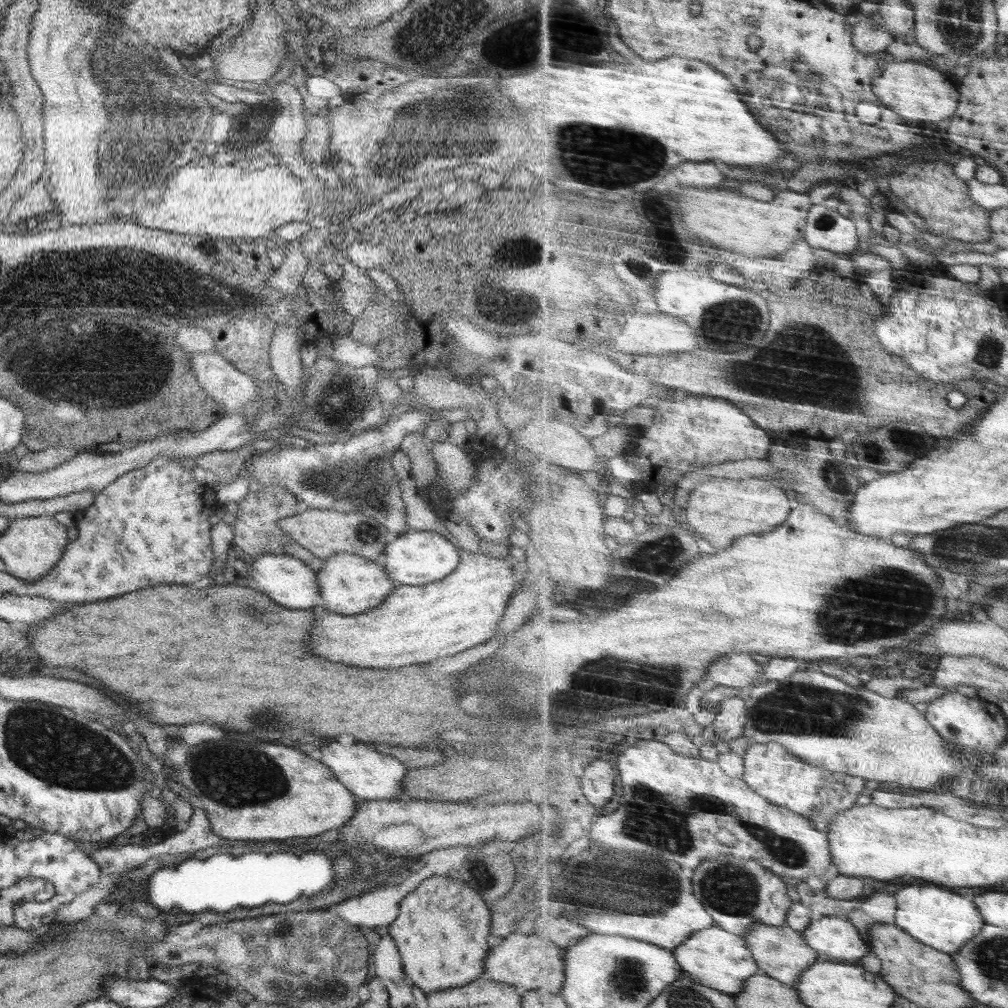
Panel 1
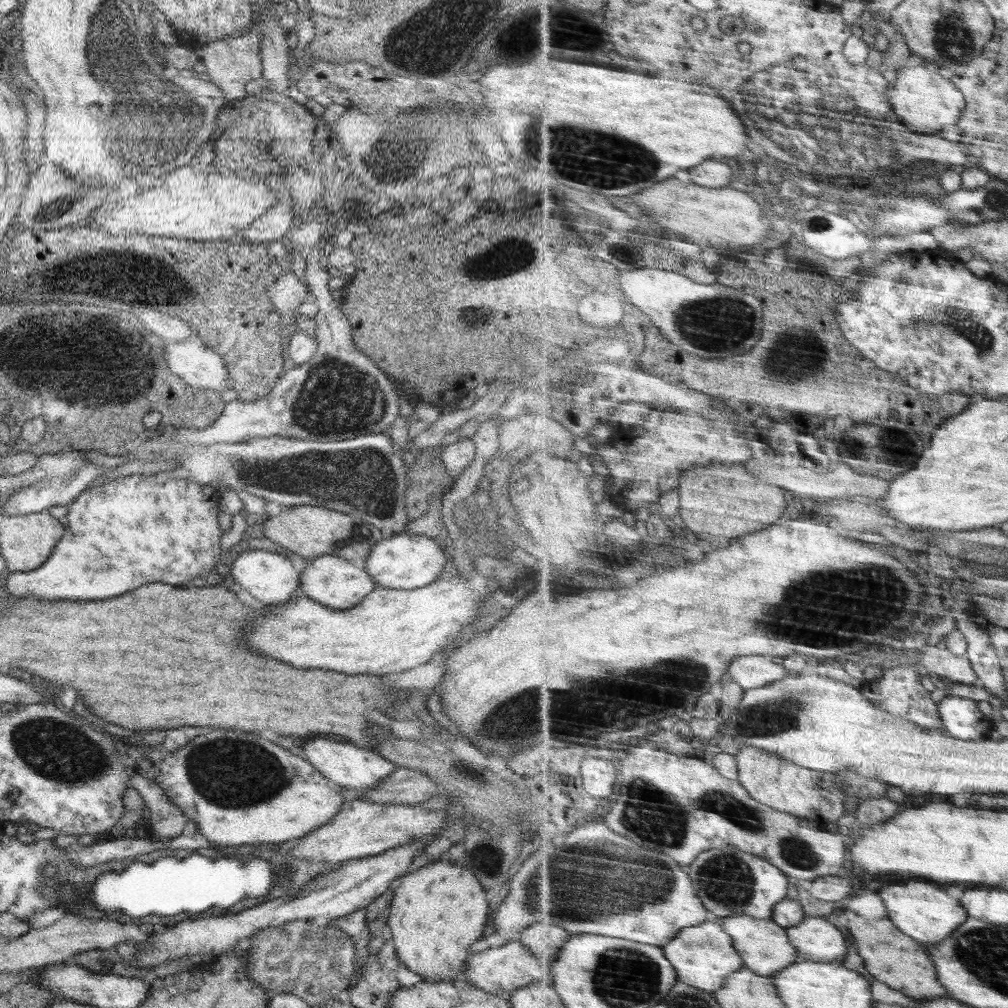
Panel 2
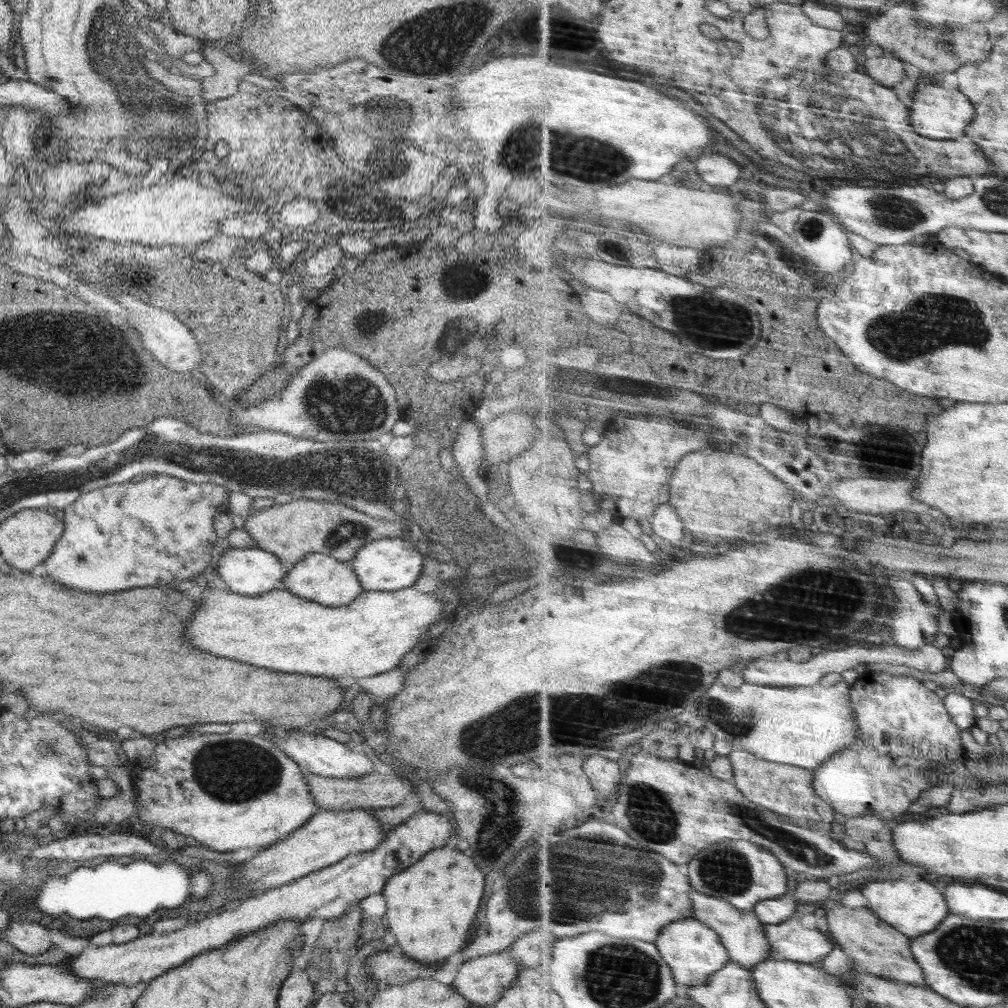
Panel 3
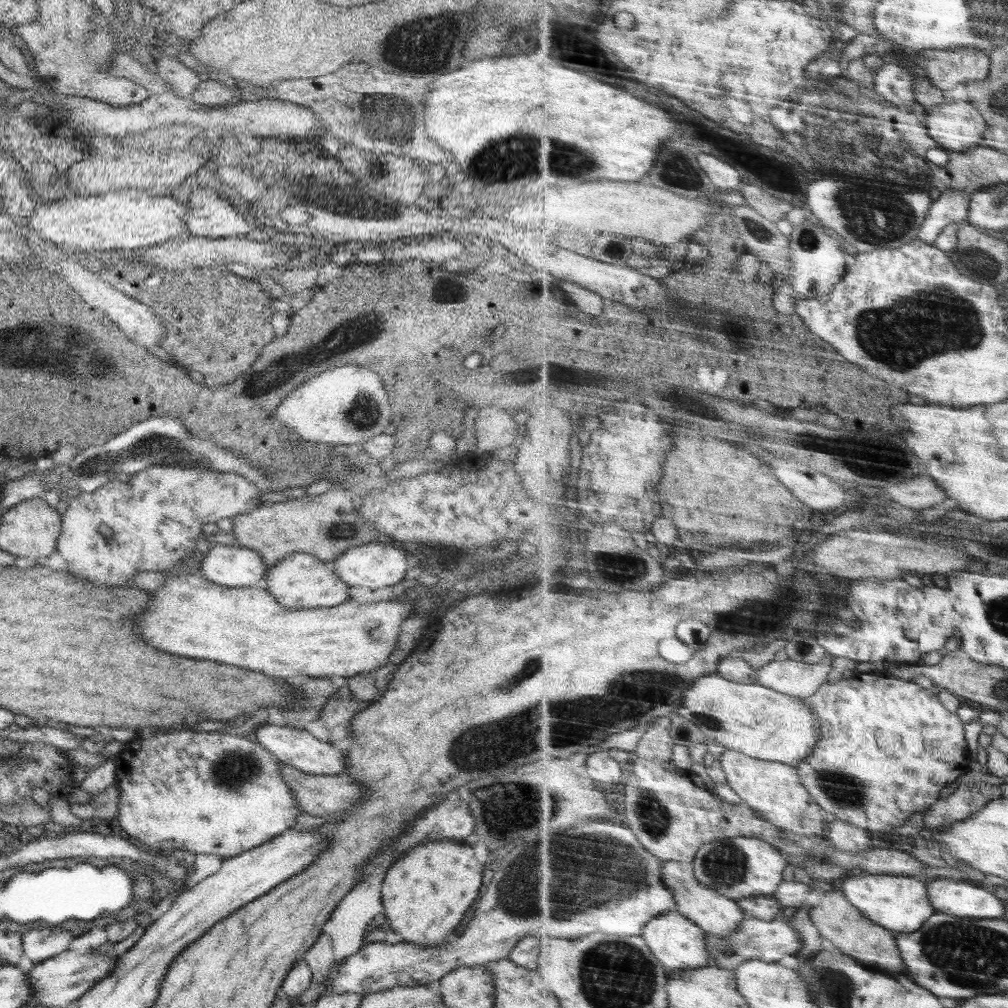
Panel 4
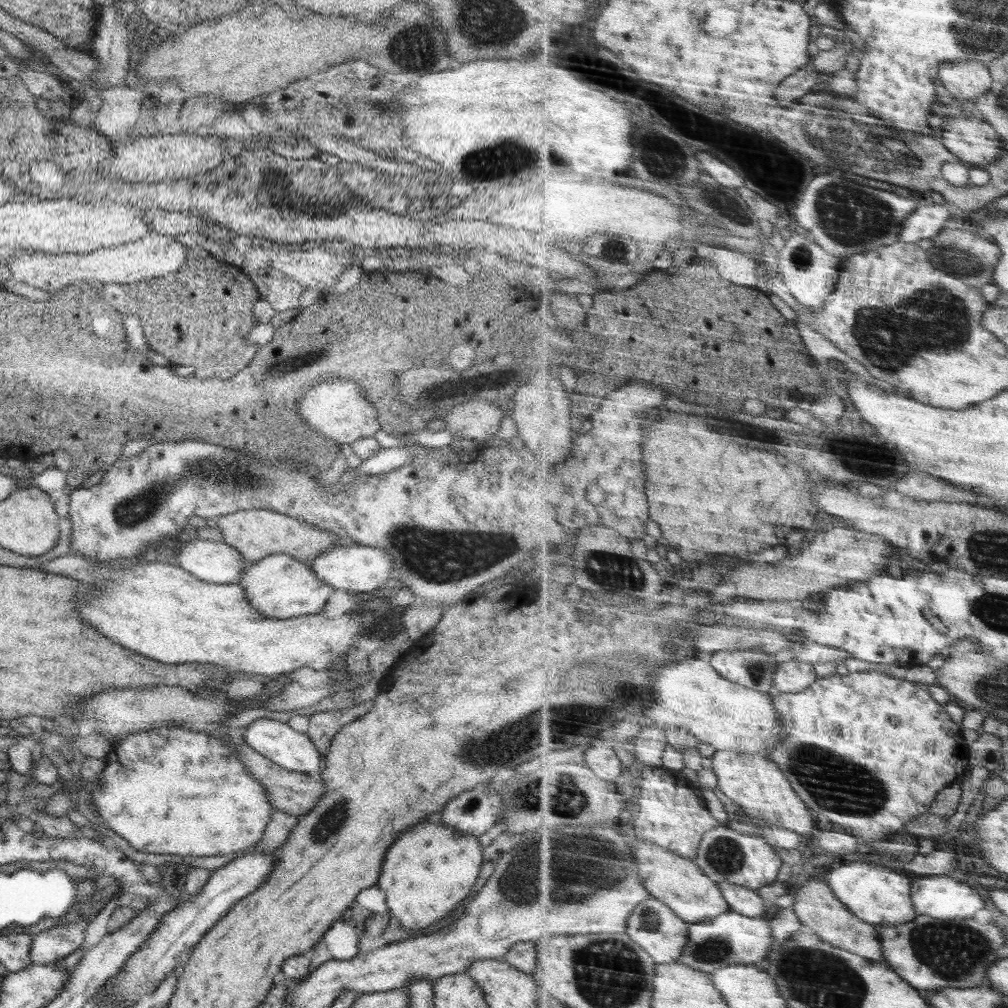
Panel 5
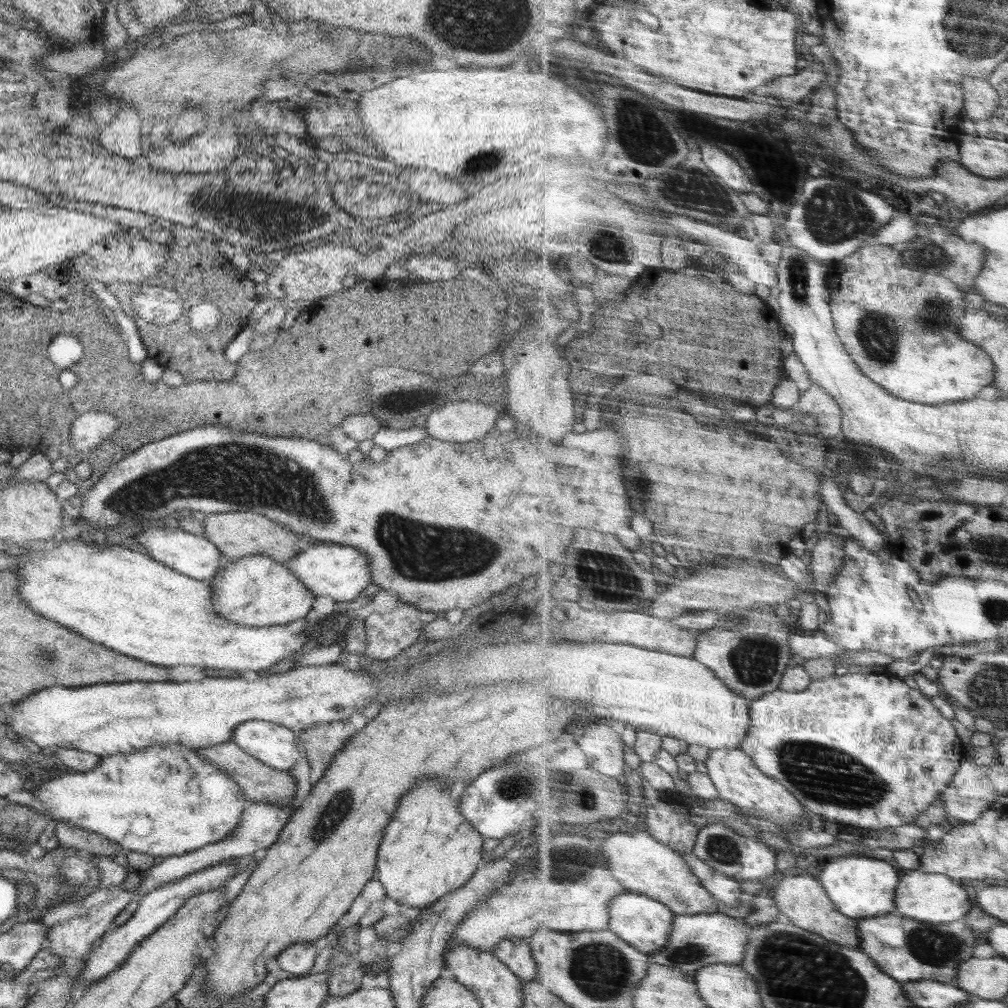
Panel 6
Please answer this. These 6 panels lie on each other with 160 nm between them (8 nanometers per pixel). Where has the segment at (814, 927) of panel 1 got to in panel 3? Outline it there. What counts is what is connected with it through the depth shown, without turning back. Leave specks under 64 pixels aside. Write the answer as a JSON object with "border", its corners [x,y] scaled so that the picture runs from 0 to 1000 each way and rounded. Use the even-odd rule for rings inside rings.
{"border":[[[793,911],[782,912],[776,917],[760,917],[759,925],[767,936],[766,945],[770,951],[811,956],[829,940],[823,926],[802,922]]]}

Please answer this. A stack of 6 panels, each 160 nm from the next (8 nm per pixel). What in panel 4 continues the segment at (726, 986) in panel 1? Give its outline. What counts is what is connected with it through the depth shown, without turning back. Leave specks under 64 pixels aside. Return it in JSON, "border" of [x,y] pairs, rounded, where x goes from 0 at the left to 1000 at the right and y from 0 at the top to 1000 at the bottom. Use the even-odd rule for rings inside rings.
{"border":[[[672,903],[660,905],[659,908],[647,913],[637,928],[645,940],[648,941],[649,946],[657,953],[657,956],[660,956],[665,964],[665,969],[673,968],[676,964],[685,961],[695,961],[703,958],[703,946],[705,945],[702,938],[703,924]]]}

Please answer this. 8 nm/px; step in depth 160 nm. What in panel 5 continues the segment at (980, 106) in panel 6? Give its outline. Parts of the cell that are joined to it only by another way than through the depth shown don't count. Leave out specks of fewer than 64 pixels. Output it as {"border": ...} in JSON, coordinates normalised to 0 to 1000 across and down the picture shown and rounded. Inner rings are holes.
{"border":[[[949,60],[934,64],[934,79],[938,87],[953,101],[967,101],[986,85],[986,75],[980,63],[971,60]]]}

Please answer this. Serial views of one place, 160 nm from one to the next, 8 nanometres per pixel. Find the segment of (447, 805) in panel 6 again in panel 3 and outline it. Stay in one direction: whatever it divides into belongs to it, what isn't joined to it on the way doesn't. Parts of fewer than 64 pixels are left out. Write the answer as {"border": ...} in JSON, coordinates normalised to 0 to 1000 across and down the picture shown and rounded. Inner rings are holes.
{"border":[[[442,839],[434,841],[423,846],[399,865],[390,868],[383,873],[378,885],[384,899],[381,912],[382,918],[391,927],[400,946],[412,953],[427,957],[438,955],[451,944],[458,942],[466,930],[462,921],[468,919],[470,909],[476,901],[481,875],[480,866],[464,846]]]}

